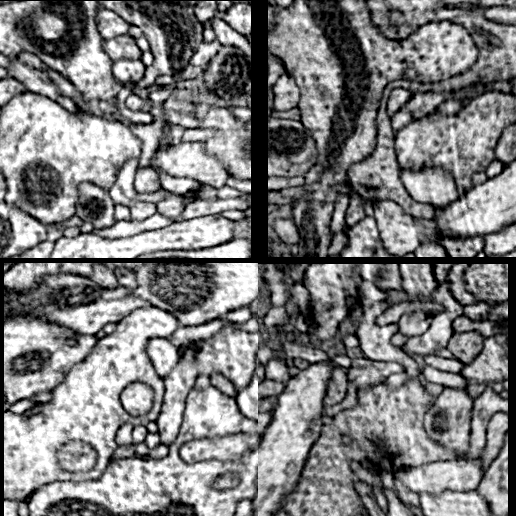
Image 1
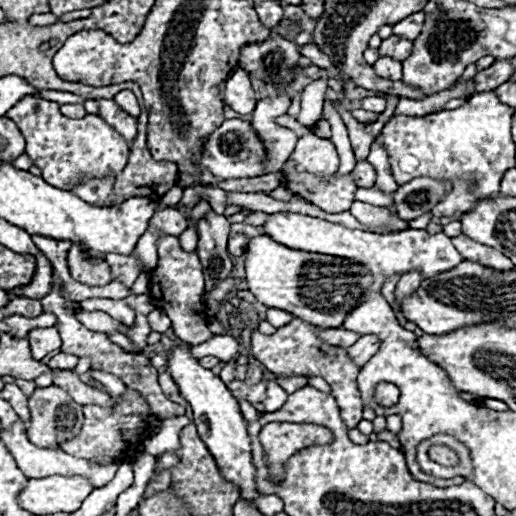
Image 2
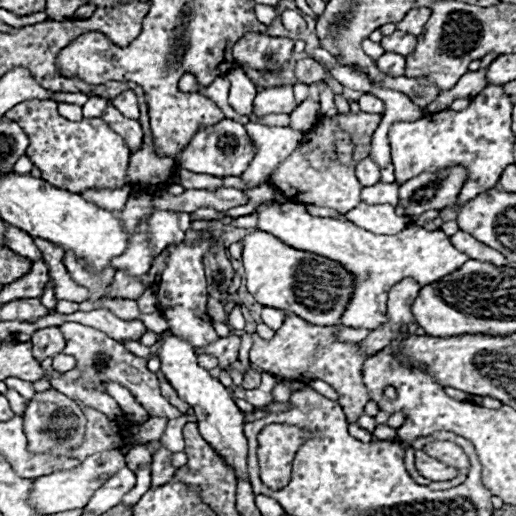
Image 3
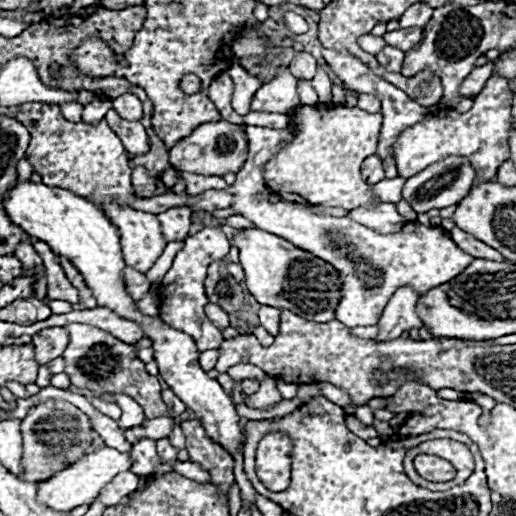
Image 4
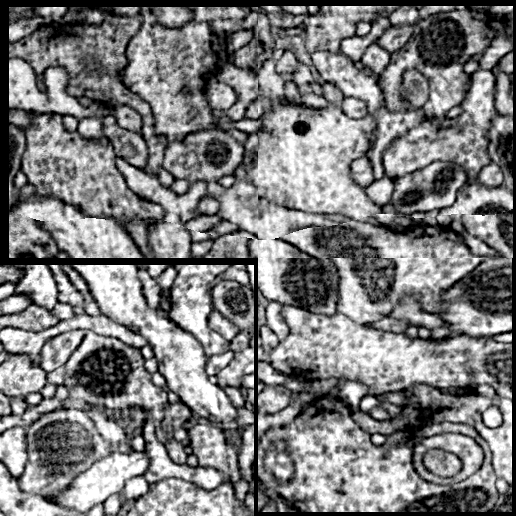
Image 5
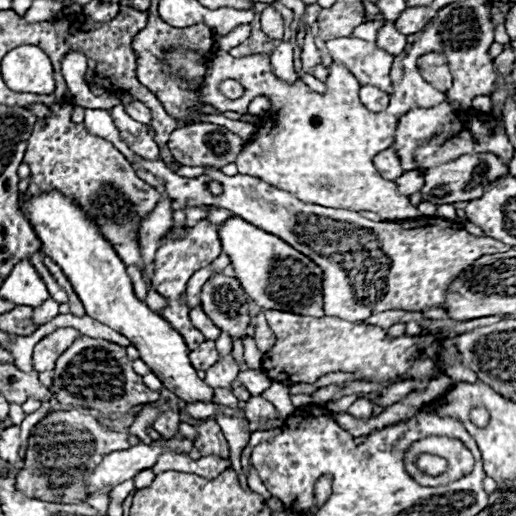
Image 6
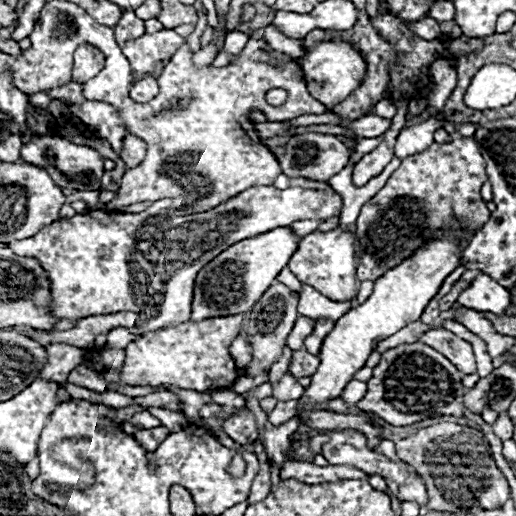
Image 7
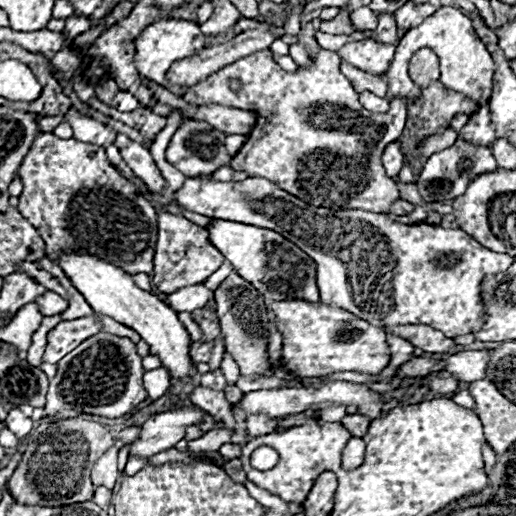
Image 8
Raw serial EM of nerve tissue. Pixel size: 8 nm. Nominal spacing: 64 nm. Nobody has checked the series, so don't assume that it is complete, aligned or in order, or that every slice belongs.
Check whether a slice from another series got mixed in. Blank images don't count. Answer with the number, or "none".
none

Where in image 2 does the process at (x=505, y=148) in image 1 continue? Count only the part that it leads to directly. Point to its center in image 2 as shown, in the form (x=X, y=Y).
(x=1, y=140)

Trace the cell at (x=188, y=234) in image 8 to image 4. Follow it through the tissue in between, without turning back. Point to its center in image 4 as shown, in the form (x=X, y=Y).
(x=184, y=297)

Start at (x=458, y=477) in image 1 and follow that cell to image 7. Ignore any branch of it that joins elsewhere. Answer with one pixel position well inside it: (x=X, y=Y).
(x=510, y=452)

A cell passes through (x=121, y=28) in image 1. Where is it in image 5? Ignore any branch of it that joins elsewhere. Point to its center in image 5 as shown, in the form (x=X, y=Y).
(x=407, y=14)

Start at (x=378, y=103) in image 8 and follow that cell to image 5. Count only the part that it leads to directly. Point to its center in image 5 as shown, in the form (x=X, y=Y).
(x=355, y=109)

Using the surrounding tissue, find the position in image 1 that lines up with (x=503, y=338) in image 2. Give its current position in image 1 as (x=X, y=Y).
(x=17, y=343)

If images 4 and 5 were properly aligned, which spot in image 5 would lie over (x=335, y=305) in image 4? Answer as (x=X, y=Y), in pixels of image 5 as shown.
(x=343, y=301)

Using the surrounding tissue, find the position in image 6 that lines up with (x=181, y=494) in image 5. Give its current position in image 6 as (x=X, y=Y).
(x=185, y=487)

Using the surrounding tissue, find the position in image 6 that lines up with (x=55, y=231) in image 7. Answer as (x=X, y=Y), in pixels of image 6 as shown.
(x=472, y=235)

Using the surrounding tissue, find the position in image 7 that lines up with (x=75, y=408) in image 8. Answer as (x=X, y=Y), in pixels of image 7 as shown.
(x=441, y=418)

